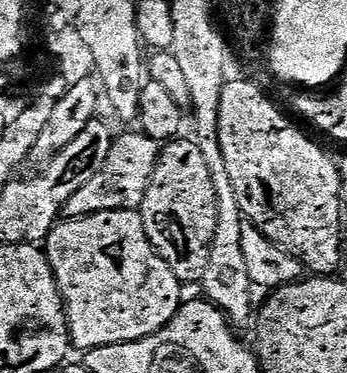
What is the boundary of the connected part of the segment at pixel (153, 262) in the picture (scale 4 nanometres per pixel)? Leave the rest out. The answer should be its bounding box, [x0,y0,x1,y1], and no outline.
[47,208,185,349]

